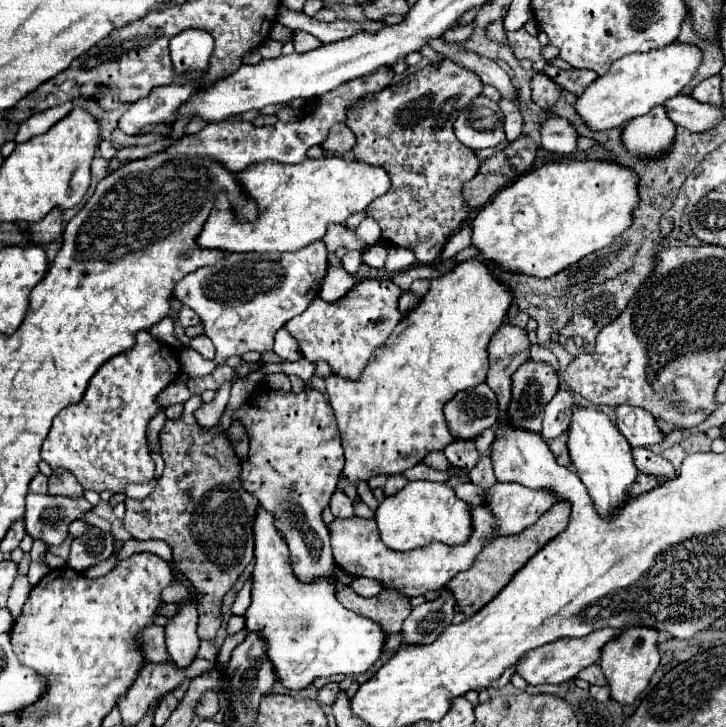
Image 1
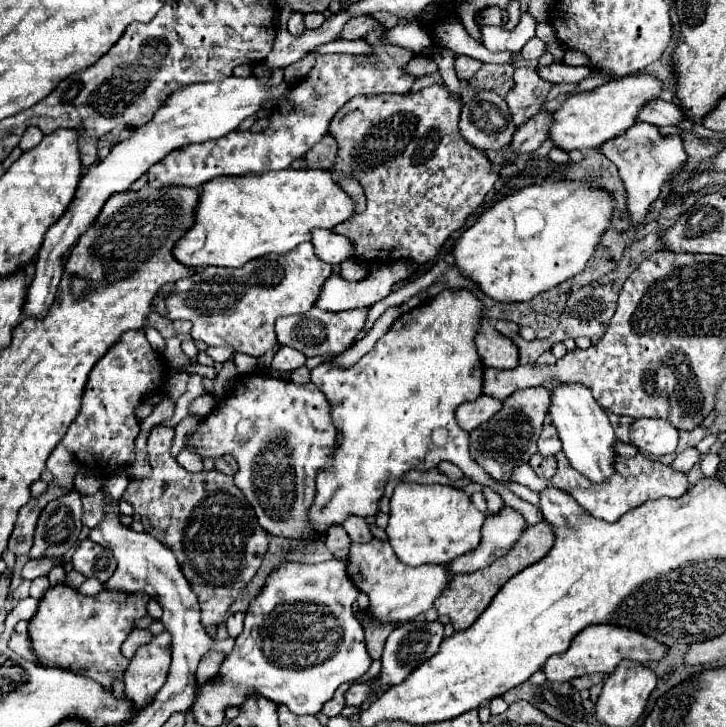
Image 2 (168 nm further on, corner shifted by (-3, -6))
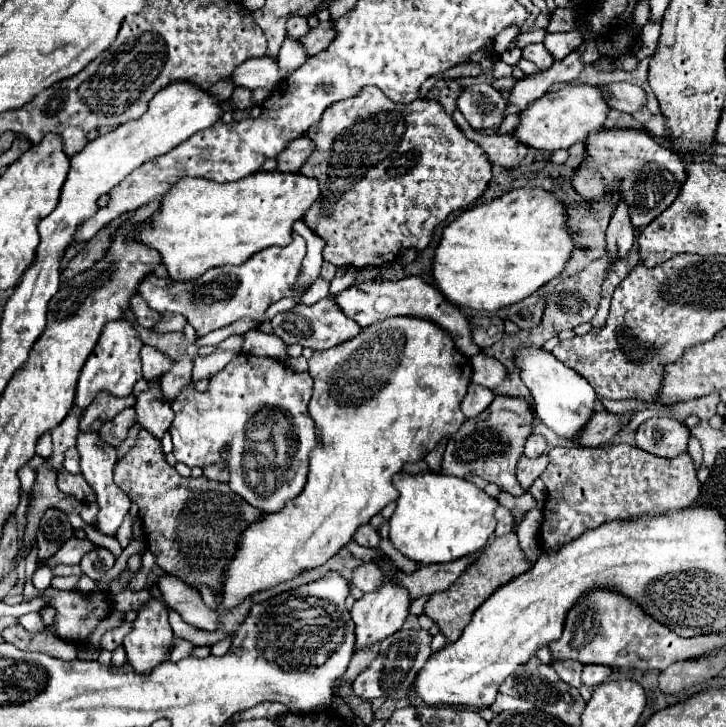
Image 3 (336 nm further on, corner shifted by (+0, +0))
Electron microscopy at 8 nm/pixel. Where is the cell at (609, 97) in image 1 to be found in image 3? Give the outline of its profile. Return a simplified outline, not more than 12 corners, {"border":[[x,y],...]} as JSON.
{"border":[[568,84],[520,112],[514,134],[554,152],[610,112],[602,86]]}

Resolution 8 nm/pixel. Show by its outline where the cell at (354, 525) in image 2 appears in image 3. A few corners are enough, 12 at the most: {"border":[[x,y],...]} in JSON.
{"border":[[370,524],[356,530],[354,540],[368,548],[378,548],[378,530]]}

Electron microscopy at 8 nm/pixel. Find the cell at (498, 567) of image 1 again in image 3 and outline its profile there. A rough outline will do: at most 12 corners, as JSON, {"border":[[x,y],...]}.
{"border":[[516,532],[494,536],[478,560],[424,612],[454,642],[474,610],[530,560]]}

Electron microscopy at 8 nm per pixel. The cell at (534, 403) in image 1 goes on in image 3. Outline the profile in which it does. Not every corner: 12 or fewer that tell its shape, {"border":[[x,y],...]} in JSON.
{"border":[[498,394],[448,440],[442,474],[514,496],[528,400]]}

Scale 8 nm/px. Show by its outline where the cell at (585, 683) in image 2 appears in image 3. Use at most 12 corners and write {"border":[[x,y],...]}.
{"border":[[552,660],[566,684],[580,688],[582,664]]}

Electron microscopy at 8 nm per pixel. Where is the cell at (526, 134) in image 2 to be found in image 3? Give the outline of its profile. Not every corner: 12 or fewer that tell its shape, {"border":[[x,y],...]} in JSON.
{"border":[[460,110],[452,118],[478,142],[492,164],[514,168],[528,146],[512,134],[478,134],[466,126]]}

